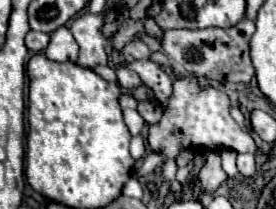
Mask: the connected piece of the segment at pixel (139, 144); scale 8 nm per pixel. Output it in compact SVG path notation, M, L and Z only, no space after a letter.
M142 134L132 136L132 142L130 142L130 154L132 154L134 160L144 158L144 154L146 154L146 138L144 138Z

